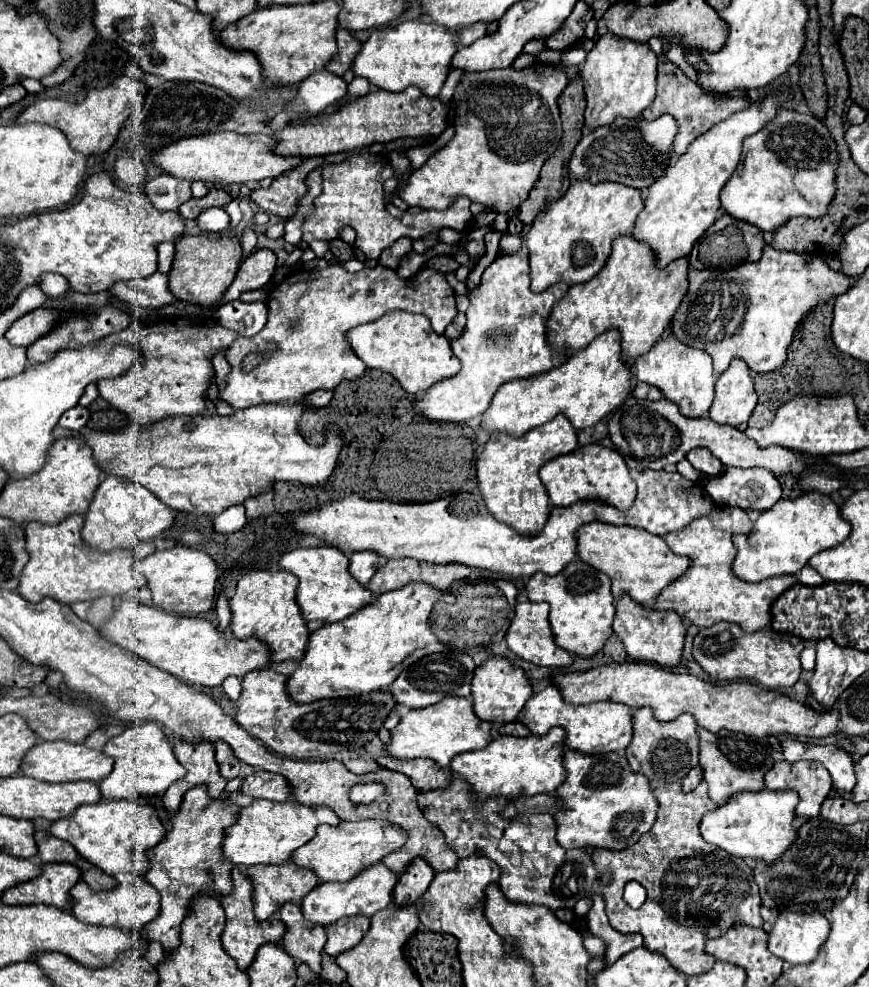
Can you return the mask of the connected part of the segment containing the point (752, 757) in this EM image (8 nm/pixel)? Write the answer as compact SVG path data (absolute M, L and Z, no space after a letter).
M699 728L699 764L703 766L703 778L709 784L709 798L721 806L739 792L759 792L765 788L763 776L773 766L771 744L765 738L753 738L735 732L713 734Z

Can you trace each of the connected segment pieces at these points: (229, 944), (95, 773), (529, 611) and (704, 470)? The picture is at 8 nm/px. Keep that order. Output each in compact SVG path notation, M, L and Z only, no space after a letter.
M233 866L231 876L233 876L233 892L229 896L221 898L223 910L227 914L227 924L223 930L223 948L225 948L225 952L229 952L233 956L233 960L237 960L237 966L241 970L247 970L247 966L253 962L259 946L263 946L267 942L281 942L281 938L285 934L285 924L277 916L275 916L275 920L257 922L257 918L253 914L253 882L249 882L249 878L245 878L245 870L241 870L239 866Z
M57 740L57 742L39 742L37 746L33 746L33 750L27 752L19 768L19 774L43 782L75 782L75 780L101 782L105 776L111 774L111 770L113 770L113 758L109 758L101 750L93 750L69 740Z
M521 602L515 606L515 616L511 620L511 626L507 630L507 646L513 654L517 654L519 658L533 662L537 666L547 666L547 668L567 668L571 666L573 658L569 652L561 650L555 642L553 642L553 632L549 626L549 604L547 602Z
M705 448L691 450L687 454L687 460L693 464L693 468L697 468L705 476L715 476L723 470L723 464L717 458L713 458L713 454L709 454L709 450L705 450Z

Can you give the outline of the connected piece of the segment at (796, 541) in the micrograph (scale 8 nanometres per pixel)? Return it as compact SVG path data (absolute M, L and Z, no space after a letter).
M805 492L795 500L781 500L759 516L749 536L739 534L733 538L737 546L733 572L745 582L761 582L779 574L797 574L811 556L841 544L849 532L851 524L841 518L839 506L827 494Z

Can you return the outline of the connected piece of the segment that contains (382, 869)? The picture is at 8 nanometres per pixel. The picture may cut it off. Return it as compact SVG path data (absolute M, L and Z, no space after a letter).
M373 864L367 870L361 870L353 880L349 882L321 882L315 886L301 902L301 910L309 922L329 926L345 916L373 916L379 910L385 910L393 904L393 888L397 884L397 874L389 870L385 864Z

